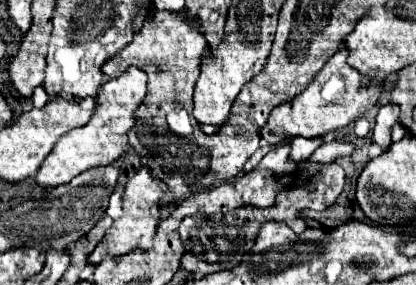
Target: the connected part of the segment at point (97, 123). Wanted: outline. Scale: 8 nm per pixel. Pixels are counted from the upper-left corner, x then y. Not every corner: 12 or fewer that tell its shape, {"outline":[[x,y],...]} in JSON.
{"outline":[[128,68],[102,84],[94,116],[56,142],[36,174],[60,186],[122,158],[146,96]]}

